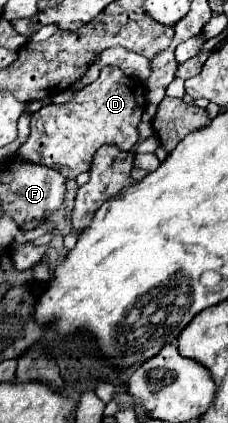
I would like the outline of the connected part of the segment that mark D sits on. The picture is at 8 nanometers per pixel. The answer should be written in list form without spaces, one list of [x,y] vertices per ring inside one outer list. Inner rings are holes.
[[[103,67],[99,73],[99,79],[85,89],[77,91],[69,103],[65,105],[45,105],[31,117],[31,135],[29,141],[21,145],[17,151],[17,159],[37,165],[47,165],[59,173],[63,173],[65,179],[75,179],[79,173],[89,171],[91,159],[95,151],[103,145],[115,145],[121,151],[131,151],[139,143],[139,131],[137,125],[141,121],[141,115],[145,111],[145,97],[143,97],[143,85],[137,79],[127,77],[119,67]]]

